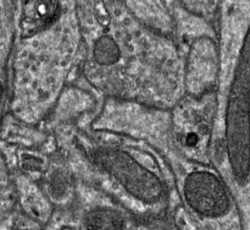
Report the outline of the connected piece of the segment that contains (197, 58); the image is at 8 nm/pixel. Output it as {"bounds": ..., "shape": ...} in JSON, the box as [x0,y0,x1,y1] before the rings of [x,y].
{"bounds":[187,37,218,96],"shape":[[[207,37],[196,39],[187,58],[187,94],[200,96],[213,89],[217,82],[218,71],[218,46]]]}

